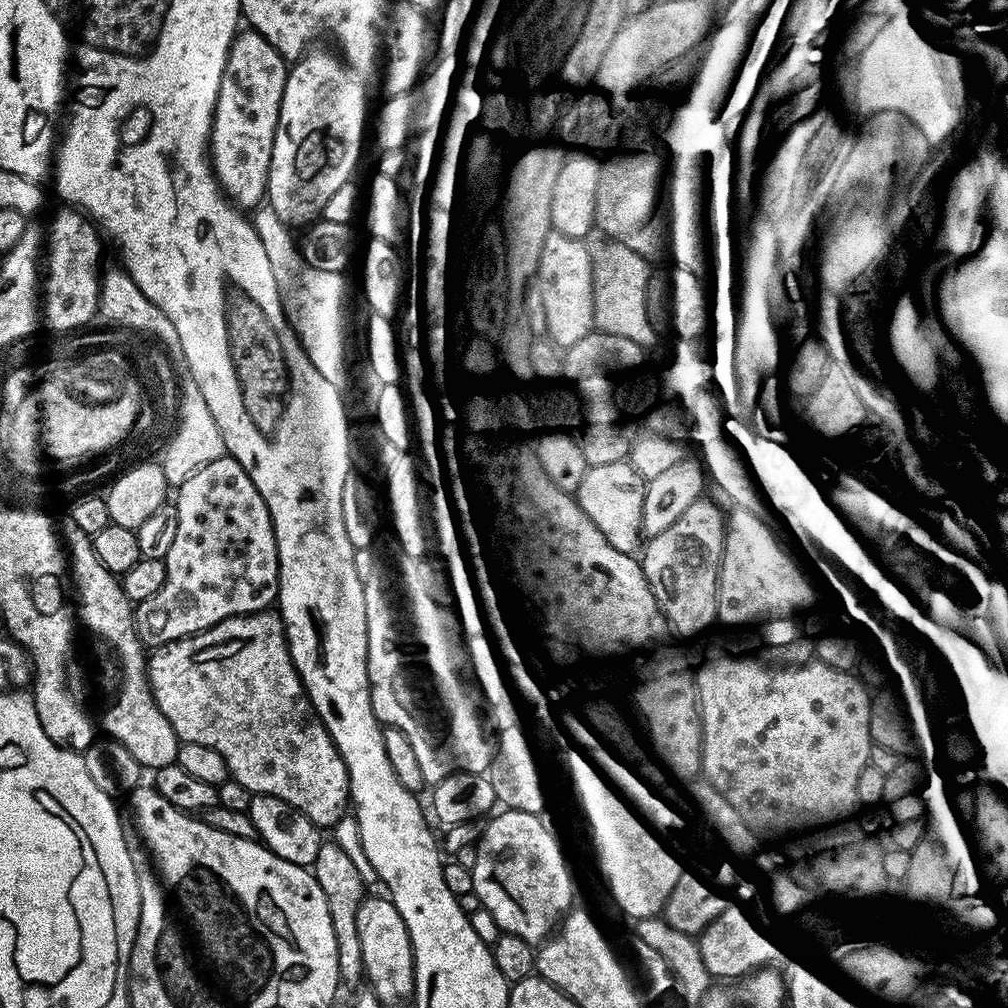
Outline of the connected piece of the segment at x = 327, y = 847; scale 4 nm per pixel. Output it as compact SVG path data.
M332 838L321 843L318 858L314 858L310 871L318 886L322 886L322 895L326 897L326 910L330 910L330 926L334 926L334 942L338 946L338 974L341 985L345 989L355 990L361 987L365 979L362 942L358 938L358 906L366 899L366 885L358 867L354 866L353 859Z

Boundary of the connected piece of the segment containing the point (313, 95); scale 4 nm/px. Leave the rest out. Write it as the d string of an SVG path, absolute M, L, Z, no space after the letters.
M313 47L311 50L305 51L288 68L288 77L284 83L284 93L282 94L282 102L280 103L280 113L278 114L278 126L274 134L274 150L270 158L270 170L268 171L268 190L266 193L267 207L274 210L274 214L278 214L278 218L282 223L295 226L307 226L317 219L323 213L326 201L333 196L342 186L346 186L355 176L356 167L360 164L360 151L364 148L364 123L369 123L370 112L368 116L368 92L364 89L365 81L360 73L348 67L343 59L335 51L327 52L324 48Z

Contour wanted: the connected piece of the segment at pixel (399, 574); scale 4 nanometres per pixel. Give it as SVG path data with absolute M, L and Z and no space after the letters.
M400 550L393 560L383 561L382 568L388 571L388 576L377 574L367 581L364 586L364 597L366 598L366 630L368 631L368 685L370 686L370 698L372 699L372 709L377 720L381 725L397 728L406 734L410 747L414 750L414 755L418 758L418 767L422 770L422 778L425 785L435 786L441 784L448 776L455 772L478 772L487 773L492 767L492 760L496 756L496 745L498 743L498 732L495 724L496 716L492 713L493 705L486 695L485 685L482 678L486 674L486 666L495 660L494 644L484 633L485 619L481 613L476 610L468 610L463 613L464 616L459 620L455 616L457 613L451 607L443 608L436 601L436 592L432 589L432 568L423 560L423 555L417 554L412 550Z

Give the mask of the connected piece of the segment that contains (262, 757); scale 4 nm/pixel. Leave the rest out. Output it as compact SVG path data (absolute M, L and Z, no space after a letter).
M265 610L249 616L226 618L214 626L210 626L205 632L175 640L155 649L147 657L147 662L148 685L152 687L154 702L158 702L158 710L162 710L162 714L166 714L166 722L170 722L170 726L175 730L177 740L198 742L198 746L210 746L210 750L218 750L218 754L222 754L222 758L226 758L226 766L231 779L238 781L242 786L246 786L246 790L255 795L273 796L282 802L286 802L294 810L298 810L306 818L310 818L310 822L321 830L331 829L346 815L350 808L346 762L340 757L340 752L334 746L326 726L320 721L316 709L312 706L312 701L308 699L308 693L304 691L304 684L300 680L300 675L294 666L292 655L288 649L284 622L280 618L279 611Z

